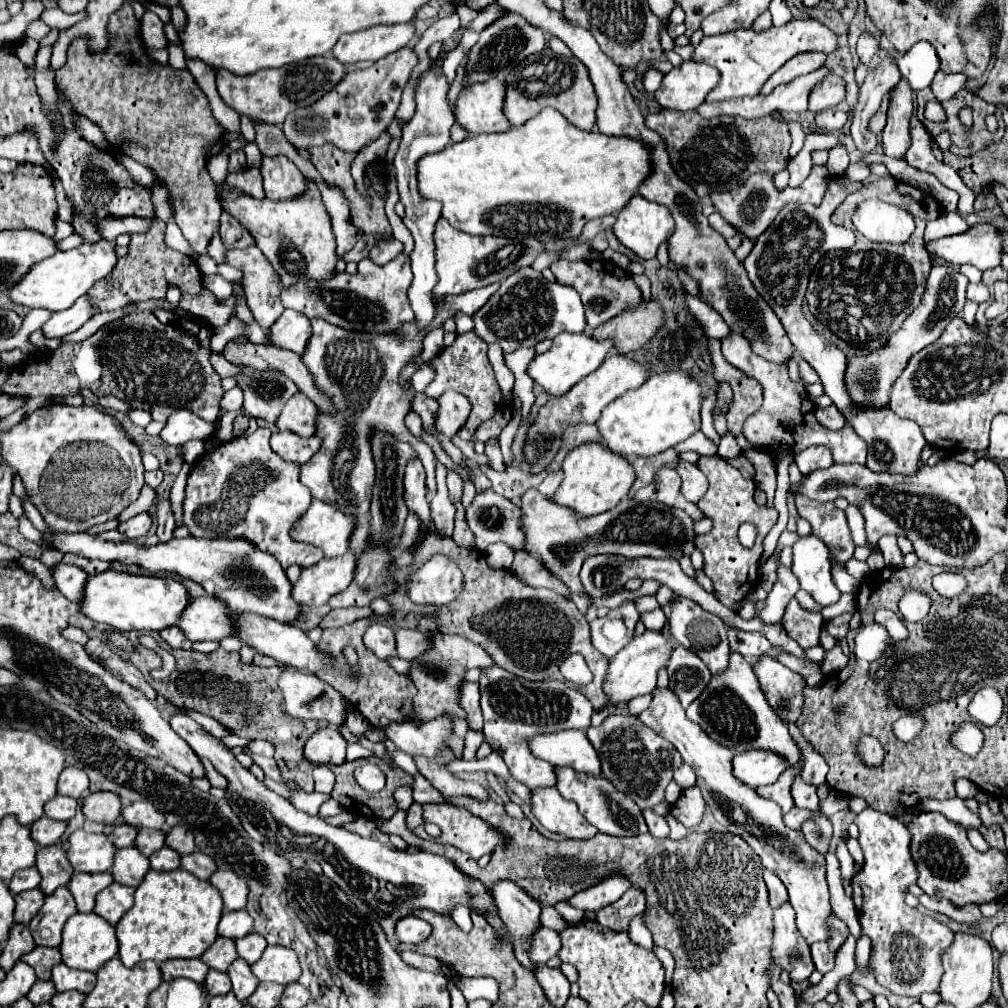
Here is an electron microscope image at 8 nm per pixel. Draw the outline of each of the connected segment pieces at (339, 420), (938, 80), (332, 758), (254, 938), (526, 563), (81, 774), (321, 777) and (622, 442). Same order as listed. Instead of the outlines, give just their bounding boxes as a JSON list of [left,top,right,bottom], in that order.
[[300,320,436,558],[932,72,966,102],[304,728,346,764],[236,932,266,964],[510,552,568,596],[58,766,88,798],[314,766,334,794],[598,372,700,458]]

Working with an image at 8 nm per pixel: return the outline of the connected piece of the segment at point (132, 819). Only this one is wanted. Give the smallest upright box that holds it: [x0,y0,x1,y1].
[122,802,164,828]

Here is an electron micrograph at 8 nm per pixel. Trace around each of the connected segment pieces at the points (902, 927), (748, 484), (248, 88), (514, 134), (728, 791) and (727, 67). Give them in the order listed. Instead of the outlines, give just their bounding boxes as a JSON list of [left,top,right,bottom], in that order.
[[852,808,954,998],[696,456,778,610],[216,56,346,124],[418,108,650,244],[638,688,832,942],[690,20,838,102]]

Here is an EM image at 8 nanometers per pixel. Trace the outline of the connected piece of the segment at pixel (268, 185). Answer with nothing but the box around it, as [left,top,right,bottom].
[260,156,308,200]

